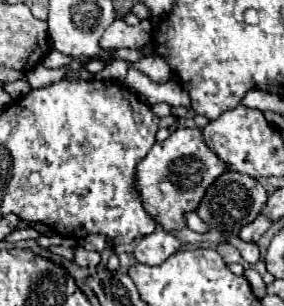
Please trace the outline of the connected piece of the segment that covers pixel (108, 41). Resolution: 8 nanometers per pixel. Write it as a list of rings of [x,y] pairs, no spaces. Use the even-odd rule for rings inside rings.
[[[114,20],[104,32],[100,46],[112,48],[142,48],[152,40],[152,22],[142,20],[138,26],[128,26],[124,20]]]

